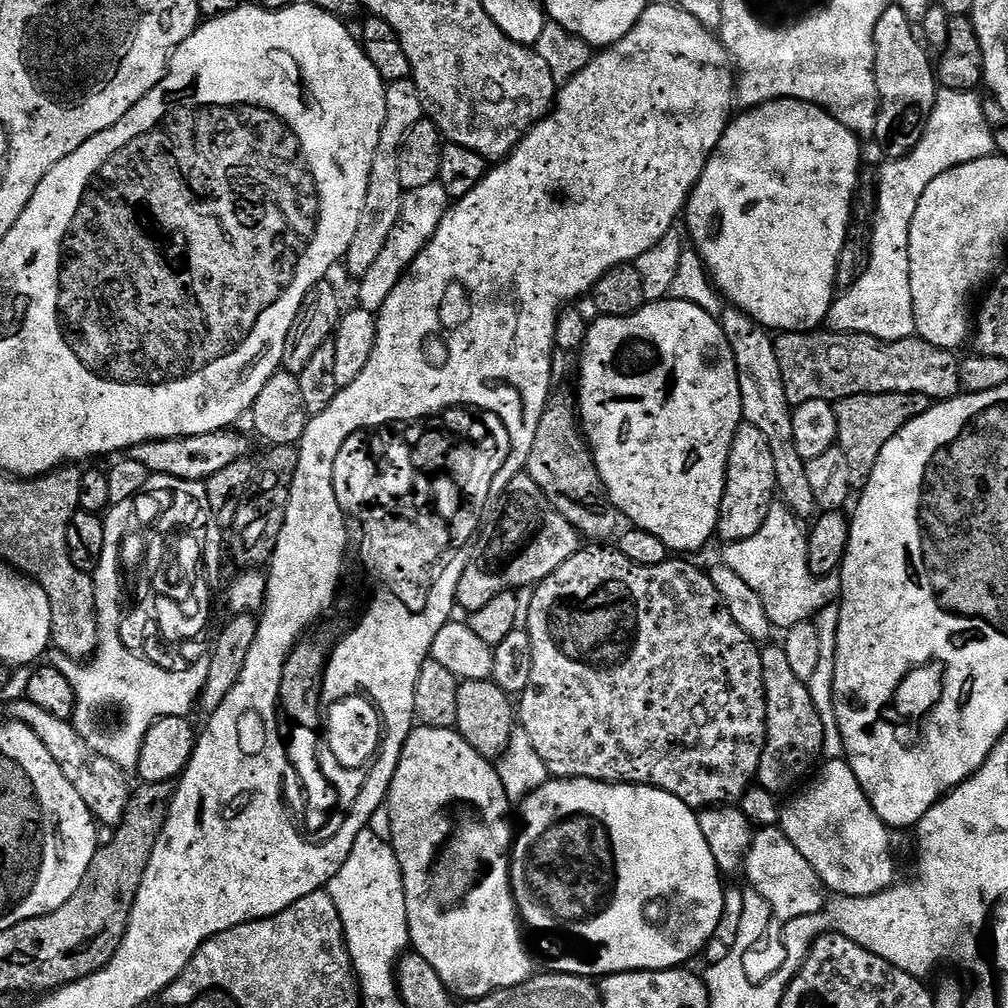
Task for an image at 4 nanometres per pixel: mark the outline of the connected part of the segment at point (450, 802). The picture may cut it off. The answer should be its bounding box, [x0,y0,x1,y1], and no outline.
[386,727,533,1002]

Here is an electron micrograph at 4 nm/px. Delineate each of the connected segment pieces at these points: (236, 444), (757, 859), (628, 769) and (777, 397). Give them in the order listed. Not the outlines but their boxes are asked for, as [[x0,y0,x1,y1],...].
[[130,430,249,482],[743,826,821,922],[518,546,768,810],[718,306,818,517]]

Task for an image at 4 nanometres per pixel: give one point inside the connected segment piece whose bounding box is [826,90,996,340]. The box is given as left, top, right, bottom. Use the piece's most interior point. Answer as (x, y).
(958, 131)

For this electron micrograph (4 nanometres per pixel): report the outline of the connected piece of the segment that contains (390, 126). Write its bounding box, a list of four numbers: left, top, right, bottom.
[343,78,426,278]

